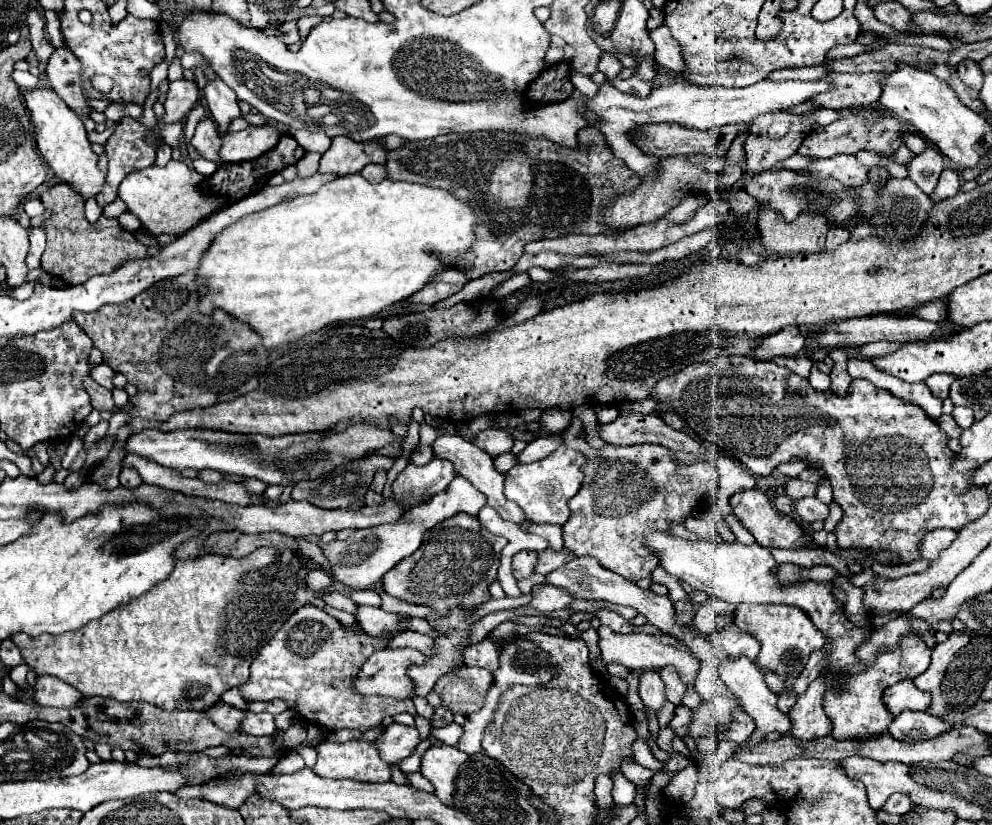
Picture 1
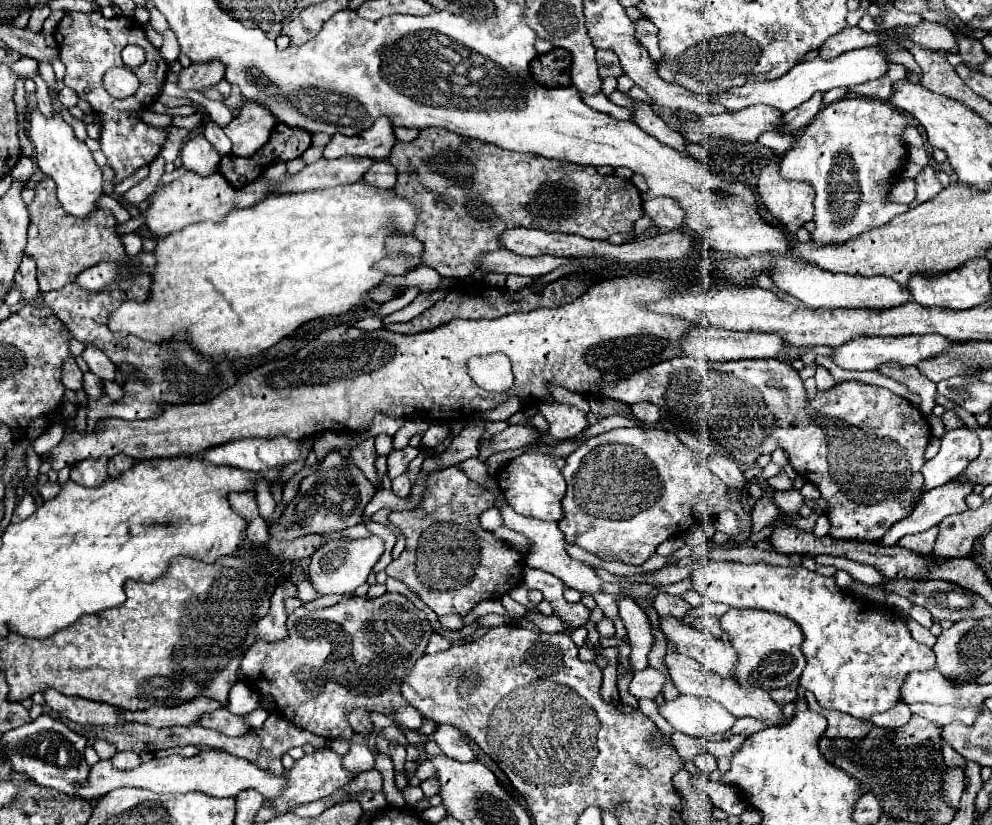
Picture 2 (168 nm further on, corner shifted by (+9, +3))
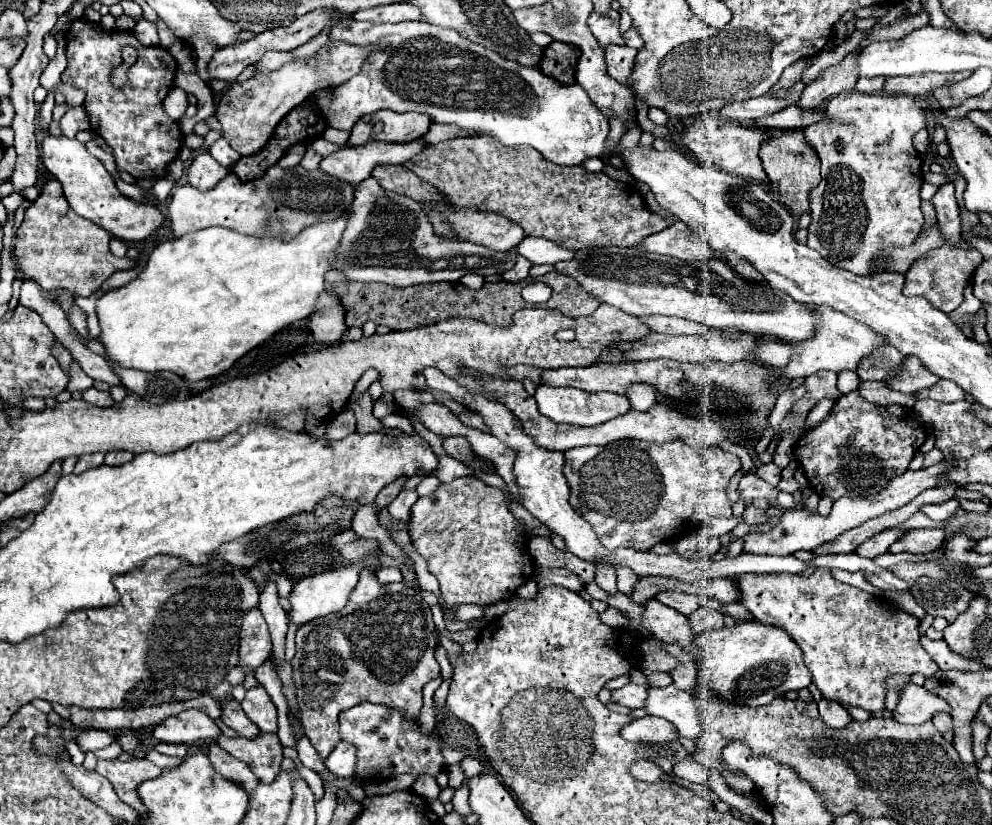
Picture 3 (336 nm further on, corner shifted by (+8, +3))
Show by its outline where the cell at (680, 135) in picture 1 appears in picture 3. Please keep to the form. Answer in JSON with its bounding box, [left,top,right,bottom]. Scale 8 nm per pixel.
[751,106,823,130]

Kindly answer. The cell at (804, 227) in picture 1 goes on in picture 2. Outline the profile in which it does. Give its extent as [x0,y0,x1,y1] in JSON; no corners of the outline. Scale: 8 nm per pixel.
[758,158,814,232]

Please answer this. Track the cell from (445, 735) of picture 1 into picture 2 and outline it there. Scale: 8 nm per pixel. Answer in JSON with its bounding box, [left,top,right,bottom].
[240,592,434,740]

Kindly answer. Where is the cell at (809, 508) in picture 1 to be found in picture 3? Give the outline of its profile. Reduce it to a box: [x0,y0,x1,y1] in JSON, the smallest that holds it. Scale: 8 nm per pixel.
[739,472,779,504]

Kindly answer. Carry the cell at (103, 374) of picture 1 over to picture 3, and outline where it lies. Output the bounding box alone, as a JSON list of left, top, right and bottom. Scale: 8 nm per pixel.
[83,388,115,406]

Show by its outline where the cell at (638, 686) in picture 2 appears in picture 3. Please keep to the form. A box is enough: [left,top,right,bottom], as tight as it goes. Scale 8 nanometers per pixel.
[613,684,647,708]

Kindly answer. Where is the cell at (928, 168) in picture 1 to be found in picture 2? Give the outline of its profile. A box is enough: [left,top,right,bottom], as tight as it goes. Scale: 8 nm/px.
[916,166,944,202]

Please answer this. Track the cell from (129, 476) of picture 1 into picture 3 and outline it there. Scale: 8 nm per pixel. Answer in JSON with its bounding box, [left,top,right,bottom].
[105,452,133,466]

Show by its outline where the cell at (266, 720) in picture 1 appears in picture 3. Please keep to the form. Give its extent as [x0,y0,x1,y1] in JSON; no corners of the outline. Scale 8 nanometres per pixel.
[153,710,221,744]

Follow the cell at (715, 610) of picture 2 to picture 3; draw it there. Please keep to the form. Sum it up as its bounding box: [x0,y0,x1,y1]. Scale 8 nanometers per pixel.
[721,602,751,622]

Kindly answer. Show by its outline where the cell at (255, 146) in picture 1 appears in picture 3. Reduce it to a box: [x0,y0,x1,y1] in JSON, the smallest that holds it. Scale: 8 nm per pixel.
[215,42,367,156]

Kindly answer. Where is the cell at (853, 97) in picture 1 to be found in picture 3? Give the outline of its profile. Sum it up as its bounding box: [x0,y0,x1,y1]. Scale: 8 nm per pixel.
[881,72,967,96]

